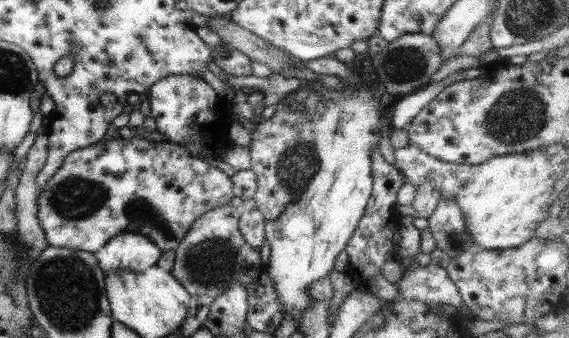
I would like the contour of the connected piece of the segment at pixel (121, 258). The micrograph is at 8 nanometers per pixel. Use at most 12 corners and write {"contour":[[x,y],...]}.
{"contour":[[123,232],[93,255],[105,277],[144,272],[161,253],[144,236]]}

